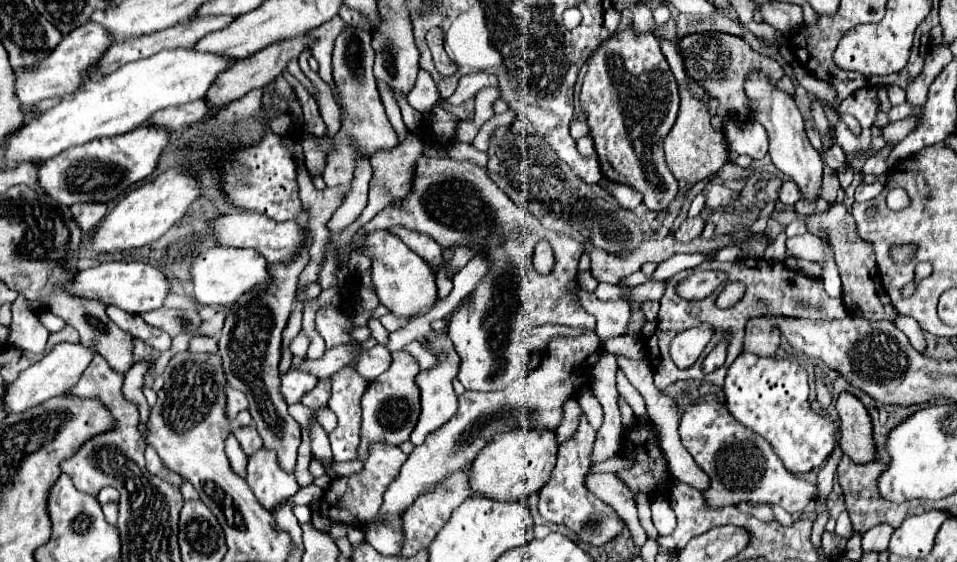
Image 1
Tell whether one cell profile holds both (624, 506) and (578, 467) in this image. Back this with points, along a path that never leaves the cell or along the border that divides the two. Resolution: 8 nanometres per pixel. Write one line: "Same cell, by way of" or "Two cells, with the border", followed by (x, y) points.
Two cells, with the border (588, 474), (584, 483), (586, 489), (598, 497), (598, 499), (613, 507), (614, 511), (623, 518), (623, 522)

